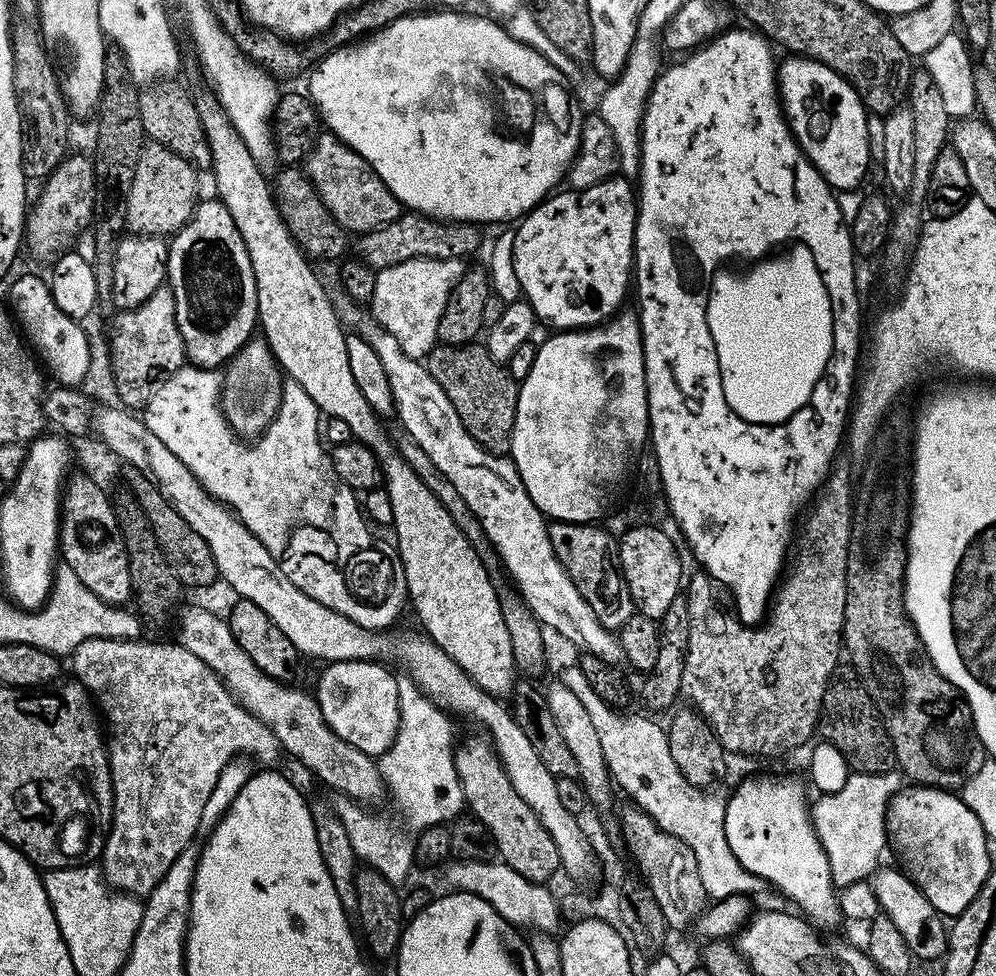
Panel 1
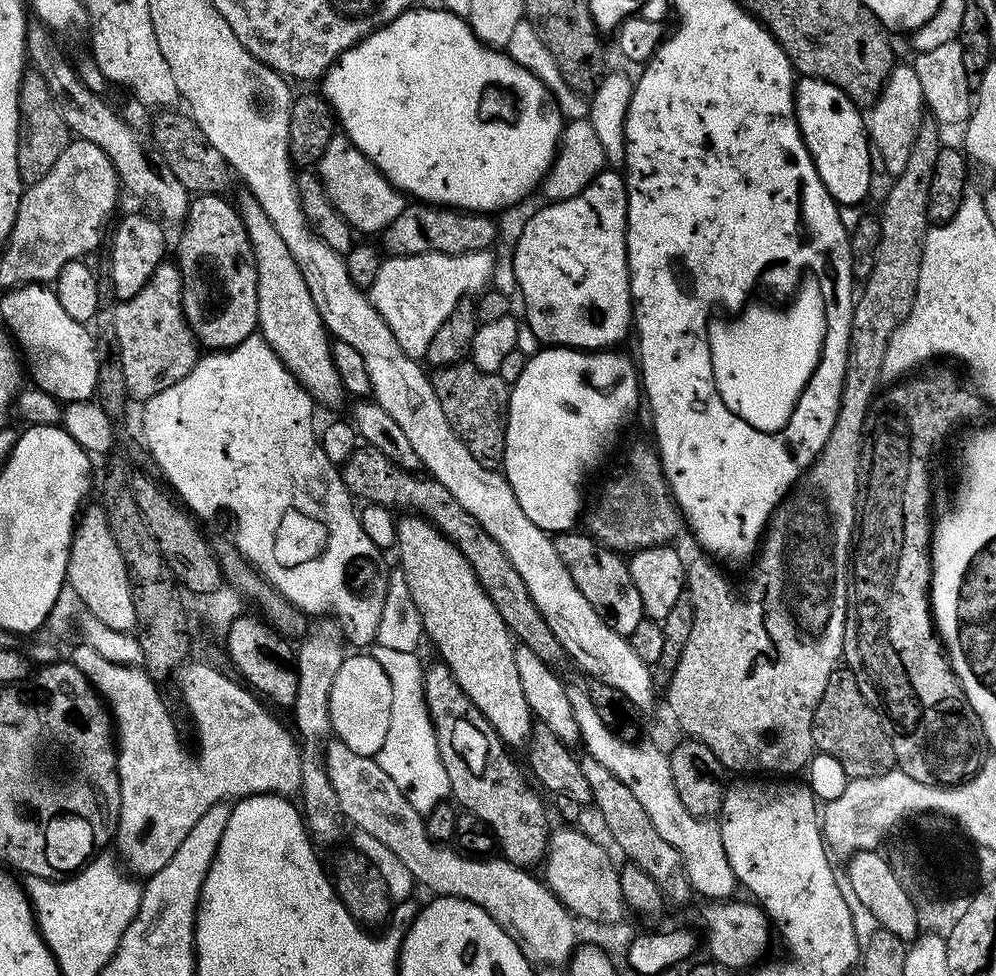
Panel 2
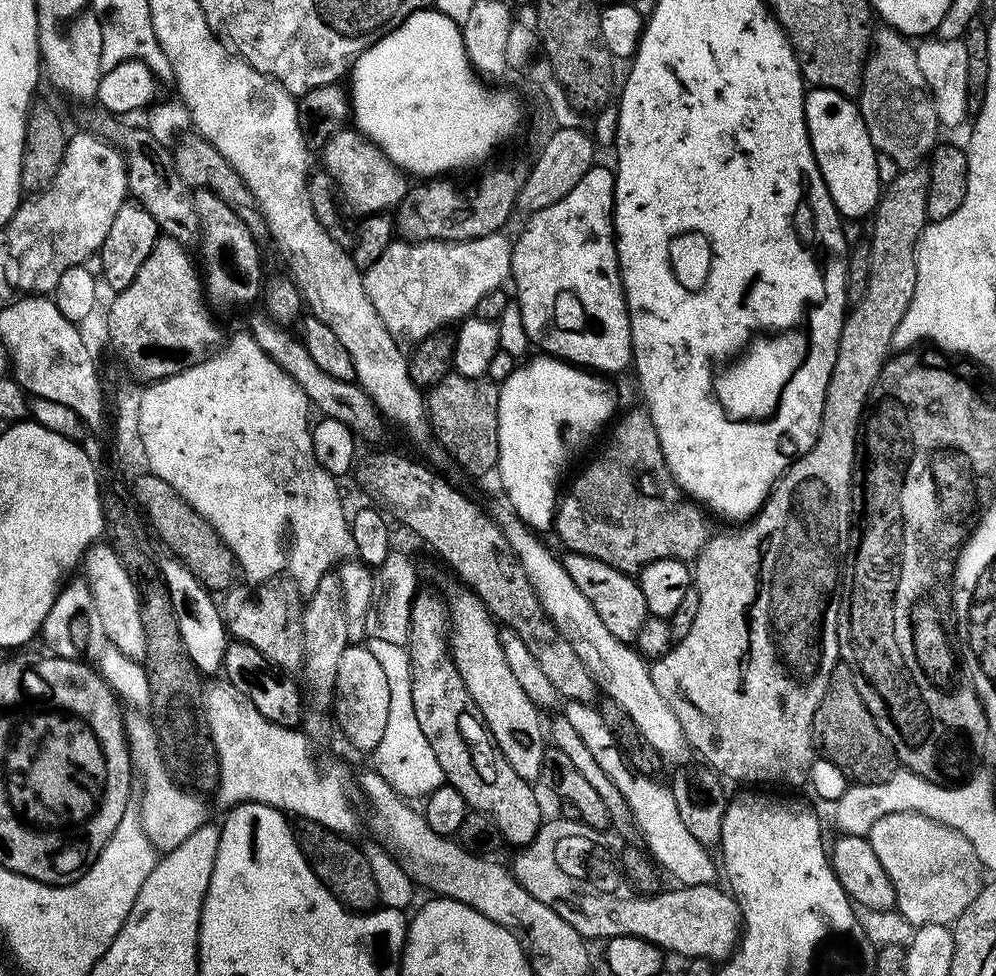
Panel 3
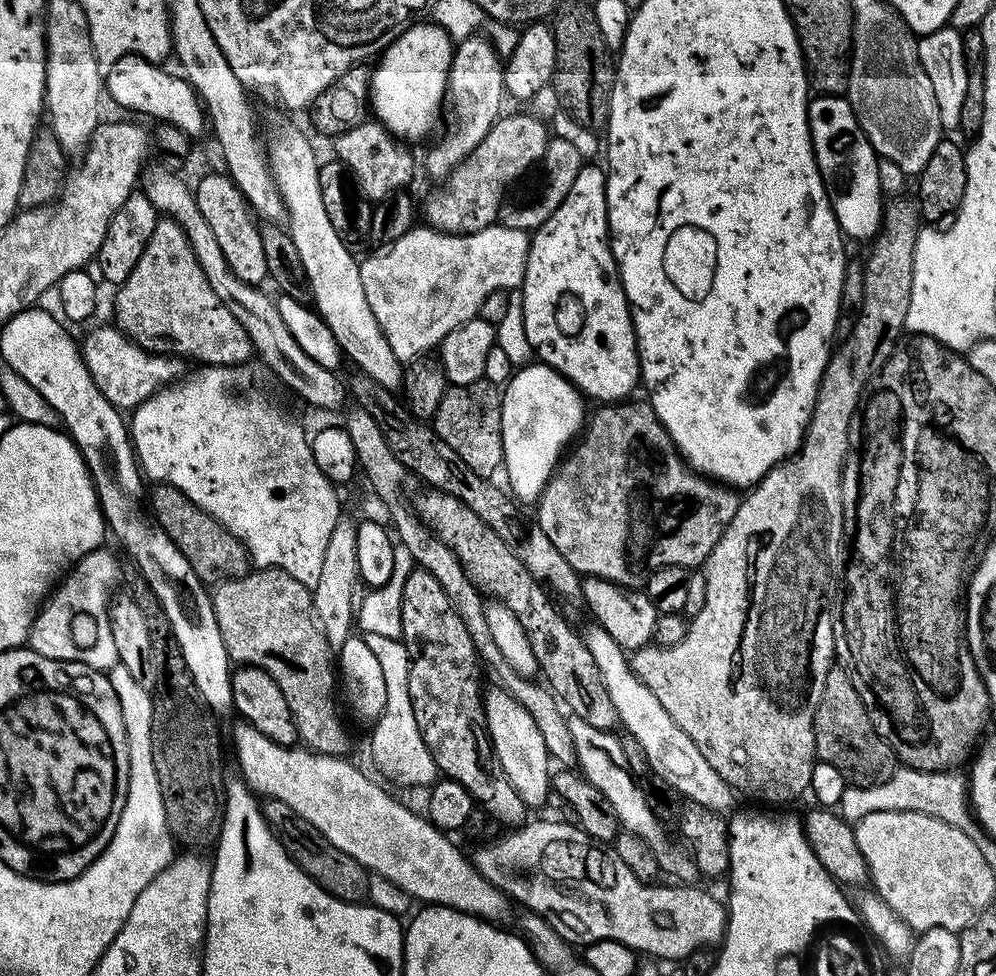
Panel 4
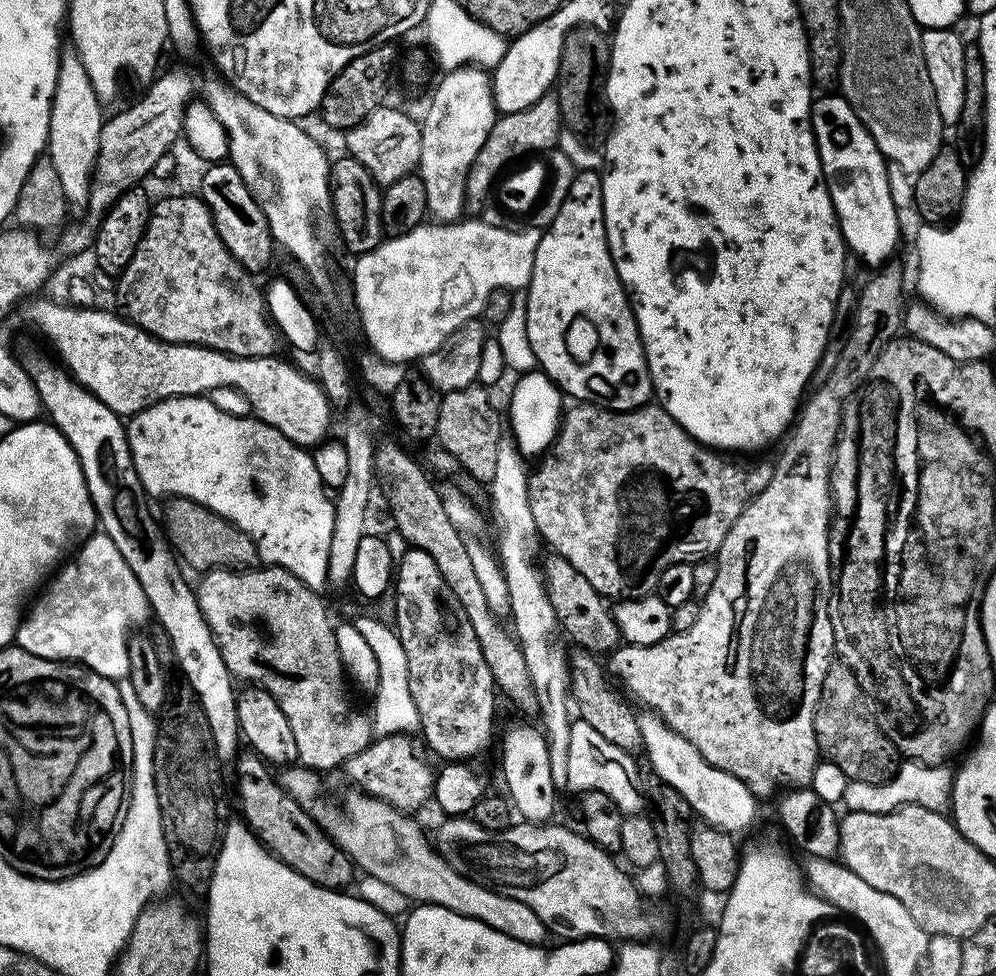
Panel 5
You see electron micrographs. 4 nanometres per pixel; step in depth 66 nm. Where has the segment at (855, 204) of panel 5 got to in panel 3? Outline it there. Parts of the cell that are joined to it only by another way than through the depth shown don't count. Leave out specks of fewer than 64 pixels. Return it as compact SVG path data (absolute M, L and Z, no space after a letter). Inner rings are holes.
M813 87L804 98L804 117L816 165L837 212L845 221L871 217L882 185L876 165L877 151L870 142L857 101L829 88Z

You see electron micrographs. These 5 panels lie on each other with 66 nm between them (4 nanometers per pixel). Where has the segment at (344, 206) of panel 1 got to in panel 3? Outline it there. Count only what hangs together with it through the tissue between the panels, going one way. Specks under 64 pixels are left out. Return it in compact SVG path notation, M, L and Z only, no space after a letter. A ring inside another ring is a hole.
M346 126L334 134L334 138L324 144L322 155L323 171L332 175L343 203L347 207L349 204L350 207L357 208L364 216L391 213L408 196L410 180L406 173L392 164L379 146L351 127Z

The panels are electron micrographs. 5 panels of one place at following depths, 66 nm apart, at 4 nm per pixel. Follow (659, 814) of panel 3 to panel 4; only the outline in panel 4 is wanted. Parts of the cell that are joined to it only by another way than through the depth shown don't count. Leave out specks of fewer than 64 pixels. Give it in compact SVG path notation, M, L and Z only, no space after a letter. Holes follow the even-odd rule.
M572 716L568 721L570 734L573 735L574 750L576 751L576 761L579 771L587 778L591 784L606 798L610 798L610 803L614 805L614 814L618 814L620 826L623 831L632 832L644 839L656 852L657 862L660 864L660 872L669 872L672 876L677 876L677 881L692 882L697 879L696 863L692 861L691 855L683 847L675 848L668 841L668 836L664 833L664 828L660 825L661 817L654 811L653 805L648 804L642 789L636 785L636 780L631 771L619 759L612 760L610 753L604 749L606 733L590 726L590 722L582 722L582 718Z

